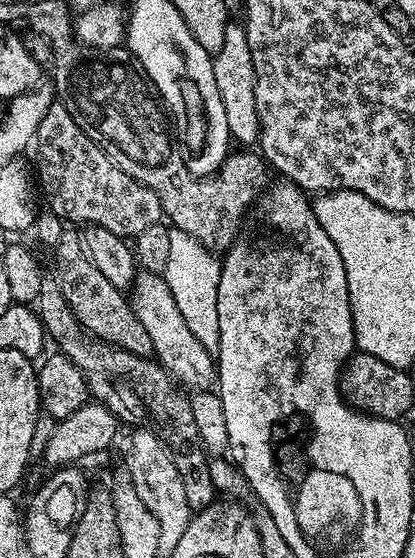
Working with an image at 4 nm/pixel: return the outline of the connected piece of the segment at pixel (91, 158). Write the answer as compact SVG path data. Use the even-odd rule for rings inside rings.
M52 102L45 117L41 117L33 144L37 187L42 198L47 198L49 210L68 224L109 229L109 233L117 233L117 237L128 241L145 233L149 225L163 223L165 216L157 193L126 175L122 166L115 164L106 155L108 152L79 128L80 120L71 116L72 108L68 107Z

